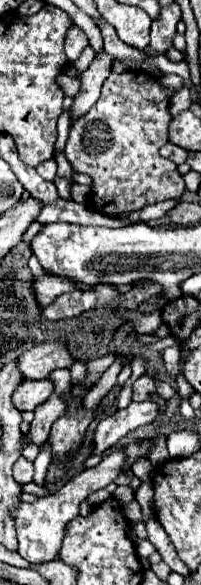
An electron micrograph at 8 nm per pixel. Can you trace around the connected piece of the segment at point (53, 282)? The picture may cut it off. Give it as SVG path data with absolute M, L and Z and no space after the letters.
M40 276L40 278L32 278L32 288L34 288L34 298L36 304L46 308L58 294L66 292L66 290L76 290L74 282L68 278L60 278L60 276Z

